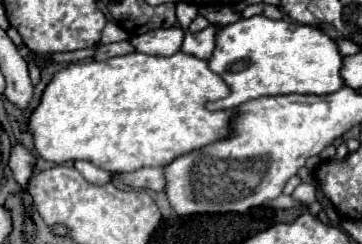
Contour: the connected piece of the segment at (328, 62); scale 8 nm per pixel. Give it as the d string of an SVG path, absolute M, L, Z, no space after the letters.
M252 16L242 18L228 26L216 26L216 48L210 58L210 70L218 74L230 88L230 94L222 100L208 102L208 110L232 110L242 102L260 98L260 96L274 96L274 94L332 94L344 86L340 80L340 60L336 42L320 32L320 28L312 28L306 24L286 22L286 20L270 20L266 16Z

